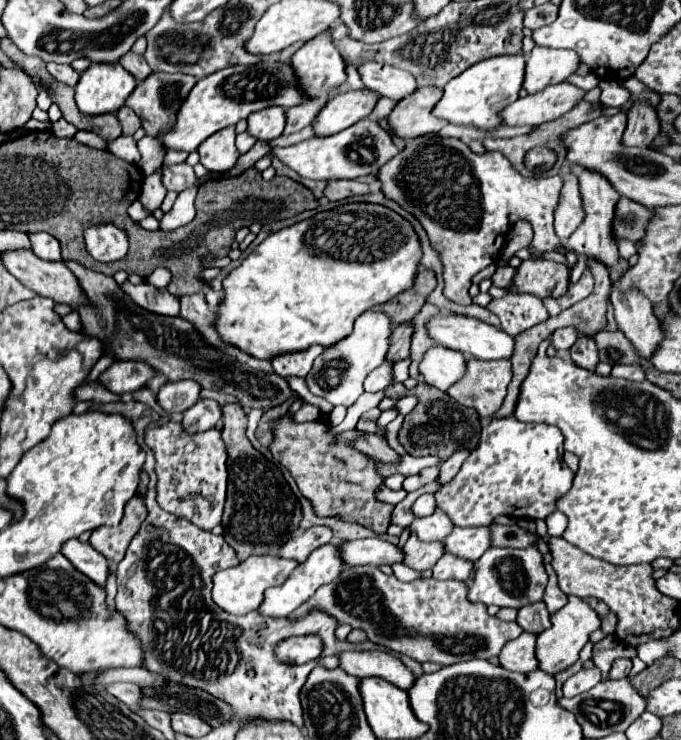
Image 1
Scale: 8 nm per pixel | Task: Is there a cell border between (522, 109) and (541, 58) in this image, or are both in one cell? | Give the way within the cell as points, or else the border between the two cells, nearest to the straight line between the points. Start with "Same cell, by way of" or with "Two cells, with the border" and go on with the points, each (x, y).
Two cells, with the border (529, 94), (535, 94), (535, 92), (540, 92), (541, 90), (544, 90), (548, 85), (560, 84), (561, 82), (565, 81)

